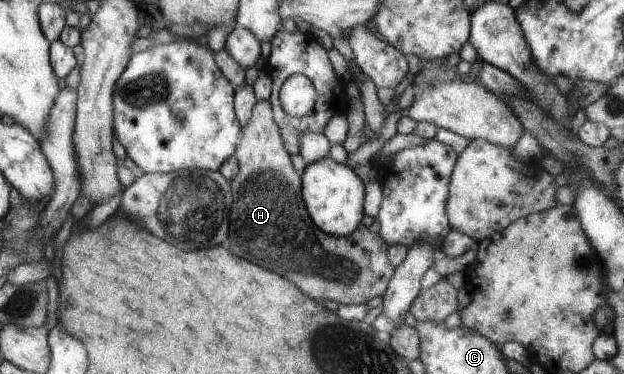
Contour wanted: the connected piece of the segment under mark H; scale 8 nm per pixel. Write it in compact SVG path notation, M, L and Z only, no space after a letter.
M258 101L254 105L249 122L241 130L239 143L234 156L239 162L239 171L238 174L230 180L233 201L229 210L230 236L228 236L228 238L230 238L230 252L232 252L234 256L244 258L244 260L248 260L248 262L254 262L254 264L258 264L258 266L264 266L264 268L268 268L268 270L274 270L276 274L282 274L284 278L288 278L290 282L294 282L306 296L310 296L310 298L314 298L314 300L332 300L332 302L339 302L341 305L361 305L367 304L367 302L372 300L375 296L383 296L387 291L389 280L395 271L387 255L387 242L381 237L380 233L372 232L369 227L362 224L358 225L358 228L355 228L349 235L339 237L326 234L313 223L313 220L307 213L307 208L301 195L301 173L294 168L293 162L291 161L291 154L286 152L280 129L273 119L273 108L270 101Z

